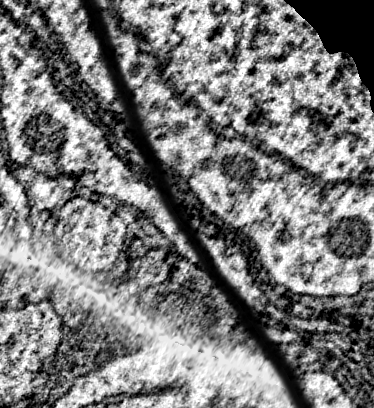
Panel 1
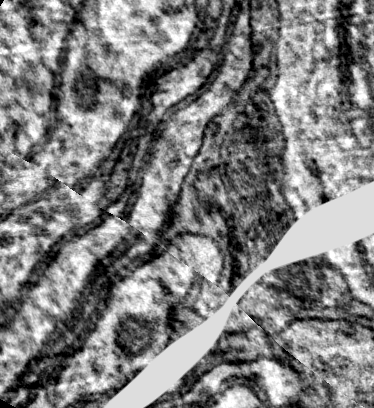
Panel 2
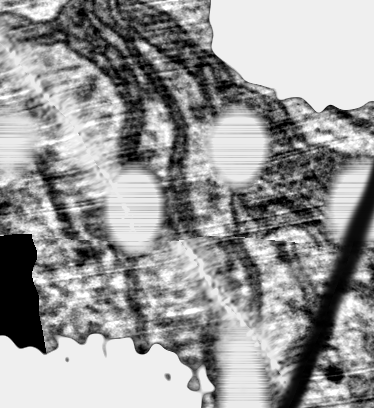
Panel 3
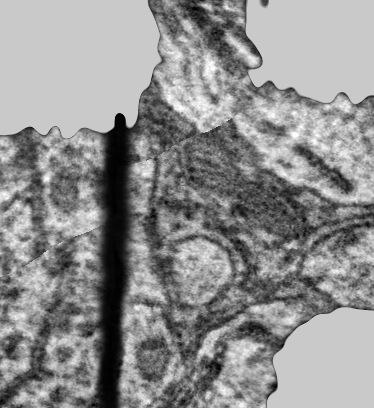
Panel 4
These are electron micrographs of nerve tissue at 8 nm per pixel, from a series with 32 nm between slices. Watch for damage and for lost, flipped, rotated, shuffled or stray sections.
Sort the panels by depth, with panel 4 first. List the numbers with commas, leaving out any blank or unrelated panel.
4, 2, 3, 1

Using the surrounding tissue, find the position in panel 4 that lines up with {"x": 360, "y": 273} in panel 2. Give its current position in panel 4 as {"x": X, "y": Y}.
{"x": 326, "y": 181}

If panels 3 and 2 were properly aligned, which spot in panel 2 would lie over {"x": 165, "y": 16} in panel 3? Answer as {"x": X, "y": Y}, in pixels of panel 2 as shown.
{"x": 278, "y": 13}

